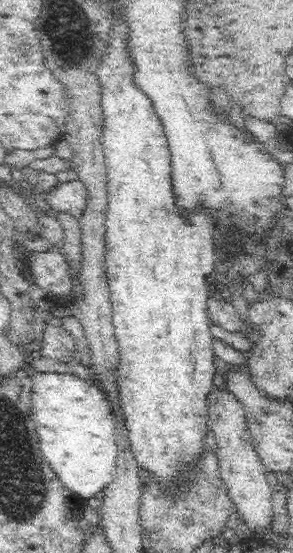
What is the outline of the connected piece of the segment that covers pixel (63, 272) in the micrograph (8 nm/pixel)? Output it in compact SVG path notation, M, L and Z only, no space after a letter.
M54 248L50 252L34 252L34 260L30 264L36 285L48 292L47 295L54 298L57 294L62 294L72 300L71 278L62 251Z

